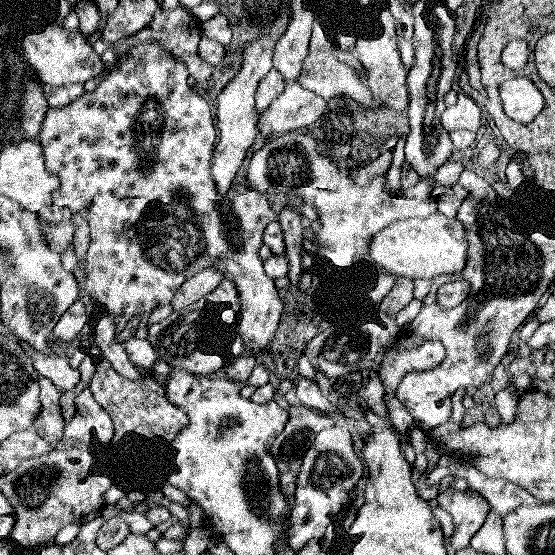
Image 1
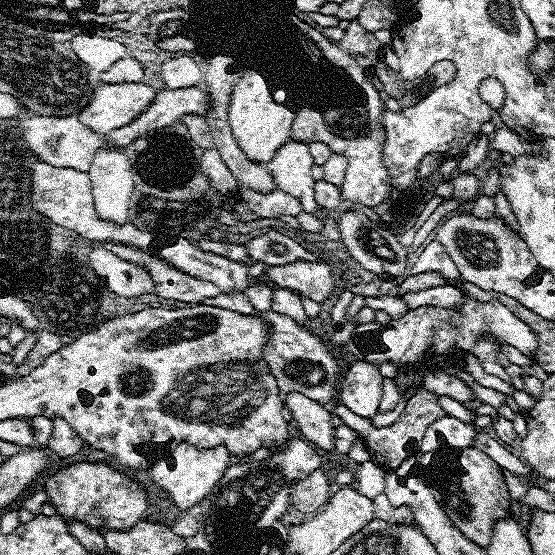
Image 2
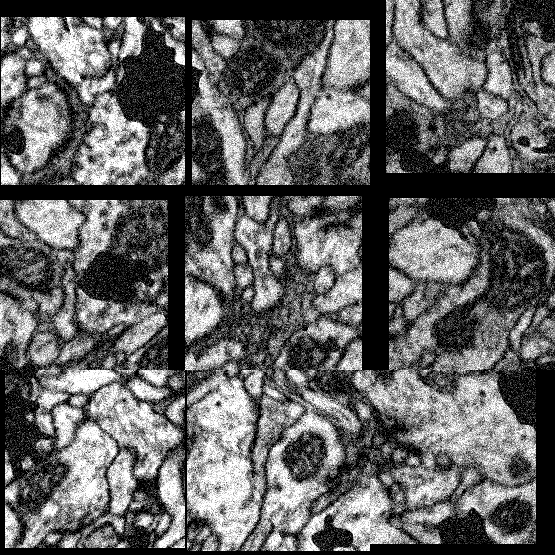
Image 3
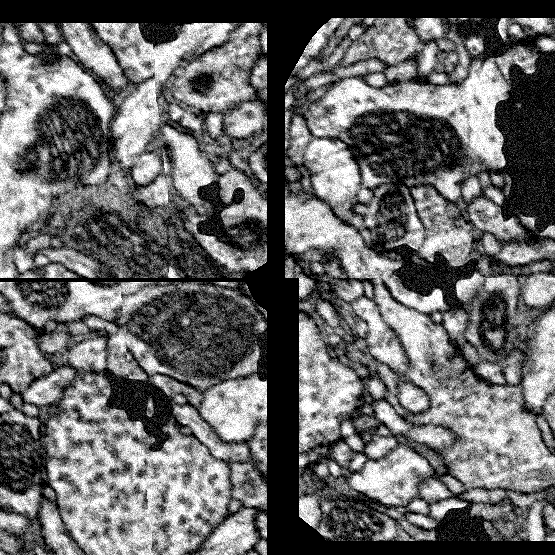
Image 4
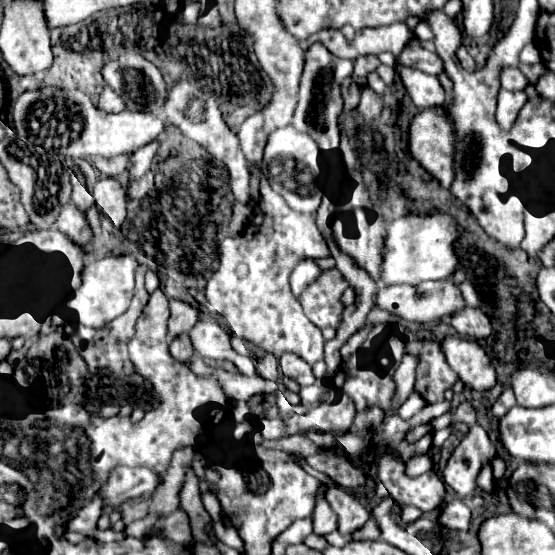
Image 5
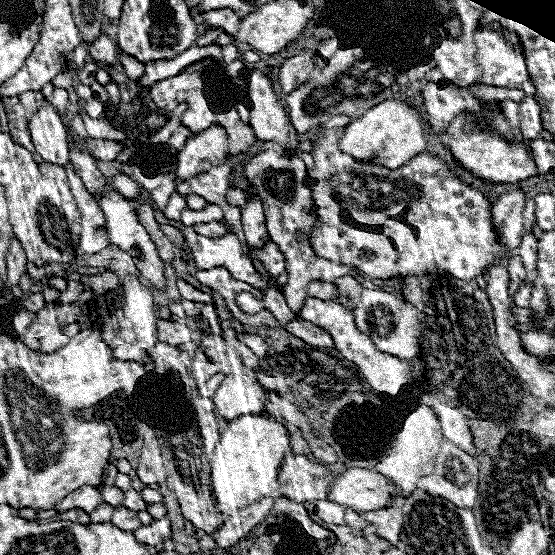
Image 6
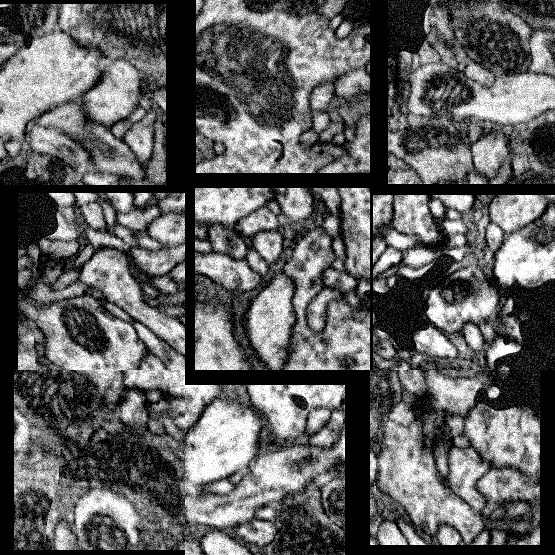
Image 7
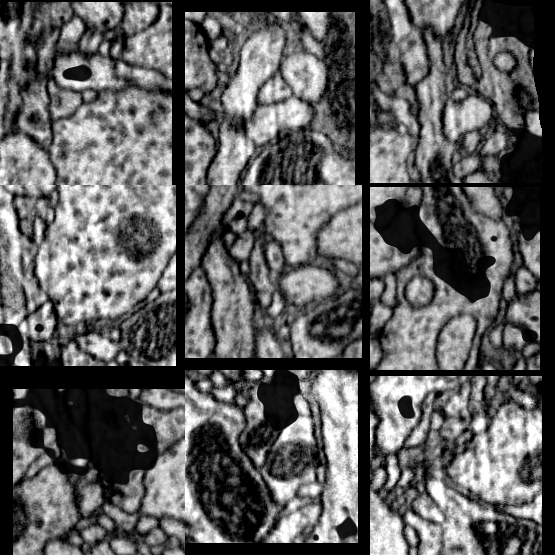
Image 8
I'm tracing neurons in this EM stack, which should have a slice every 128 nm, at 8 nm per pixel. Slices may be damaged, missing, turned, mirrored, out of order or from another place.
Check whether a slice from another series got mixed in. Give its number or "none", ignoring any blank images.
none

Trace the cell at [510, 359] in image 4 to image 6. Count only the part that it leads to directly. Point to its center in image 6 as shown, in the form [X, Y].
[173, 334]

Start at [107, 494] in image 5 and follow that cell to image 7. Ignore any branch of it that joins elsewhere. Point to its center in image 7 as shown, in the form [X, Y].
[357, 80]

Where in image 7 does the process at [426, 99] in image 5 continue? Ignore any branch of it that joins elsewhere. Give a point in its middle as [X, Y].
[234, 275]

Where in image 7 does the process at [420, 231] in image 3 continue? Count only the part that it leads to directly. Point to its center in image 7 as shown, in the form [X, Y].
[46, 71]

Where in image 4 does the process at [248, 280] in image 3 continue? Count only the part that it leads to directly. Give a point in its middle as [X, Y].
[29, 29]

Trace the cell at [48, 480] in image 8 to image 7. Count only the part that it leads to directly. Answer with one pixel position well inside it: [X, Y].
[467, 297]

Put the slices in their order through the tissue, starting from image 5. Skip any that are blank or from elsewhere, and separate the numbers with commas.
5, 7, 6, 2, 3, 1, 8, 4

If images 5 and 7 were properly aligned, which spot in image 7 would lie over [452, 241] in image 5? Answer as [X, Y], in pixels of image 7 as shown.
[227, 446]

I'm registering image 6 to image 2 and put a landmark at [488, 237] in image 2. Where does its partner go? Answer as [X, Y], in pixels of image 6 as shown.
[44, 238]

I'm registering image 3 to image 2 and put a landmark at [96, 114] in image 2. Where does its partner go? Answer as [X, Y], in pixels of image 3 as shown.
[446, 64]

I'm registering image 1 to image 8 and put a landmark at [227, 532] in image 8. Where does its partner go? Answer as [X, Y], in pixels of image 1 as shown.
[260, 543]

